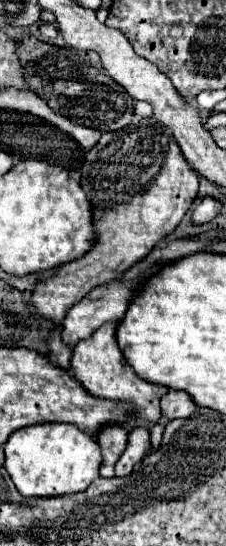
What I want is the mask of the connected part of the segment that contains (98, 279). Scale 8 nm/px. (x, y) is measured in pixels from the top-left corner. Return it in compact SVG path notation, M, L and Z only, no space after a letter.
M136 117L124 129L102 133L100 141L88 151L84 159L80 185L92 205L92 227L94 227L92 249L86 255L58 267L56 275L40 281L30 297L32 305L42 313L42 317L52 323L62 321L66 311L74 303L82 301L92 289L118 279L134 263L142 261L154 249L156 243L160 243L178 227L192 199L198 195L198 173L194 173L194 169L188 165L182 151L176 149L174 137L162 137L162 125L158 125L154 117L148 119Z

